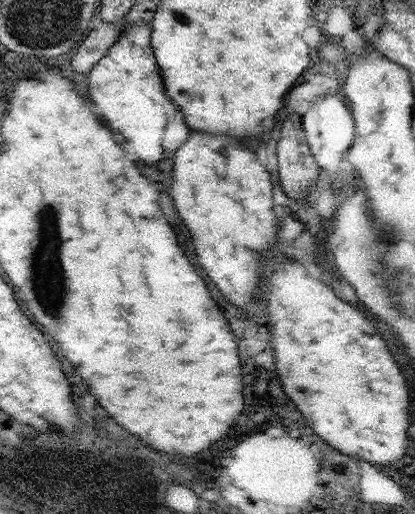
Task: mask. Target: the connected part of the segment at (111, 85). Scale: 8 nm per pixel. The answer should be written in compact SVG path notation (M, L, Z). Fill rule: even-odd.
M132 25L124 31L118 41L110 47L108 55L102 57L88 77L88 97L96 115L104 117L112 131L124 135L124 141L134 151L134 155L146 163L158 161L162 157L162 133L168 115L176 113L174 103L164 95L164 85L158 73L158 63L154 49L150 45L152 25Z

